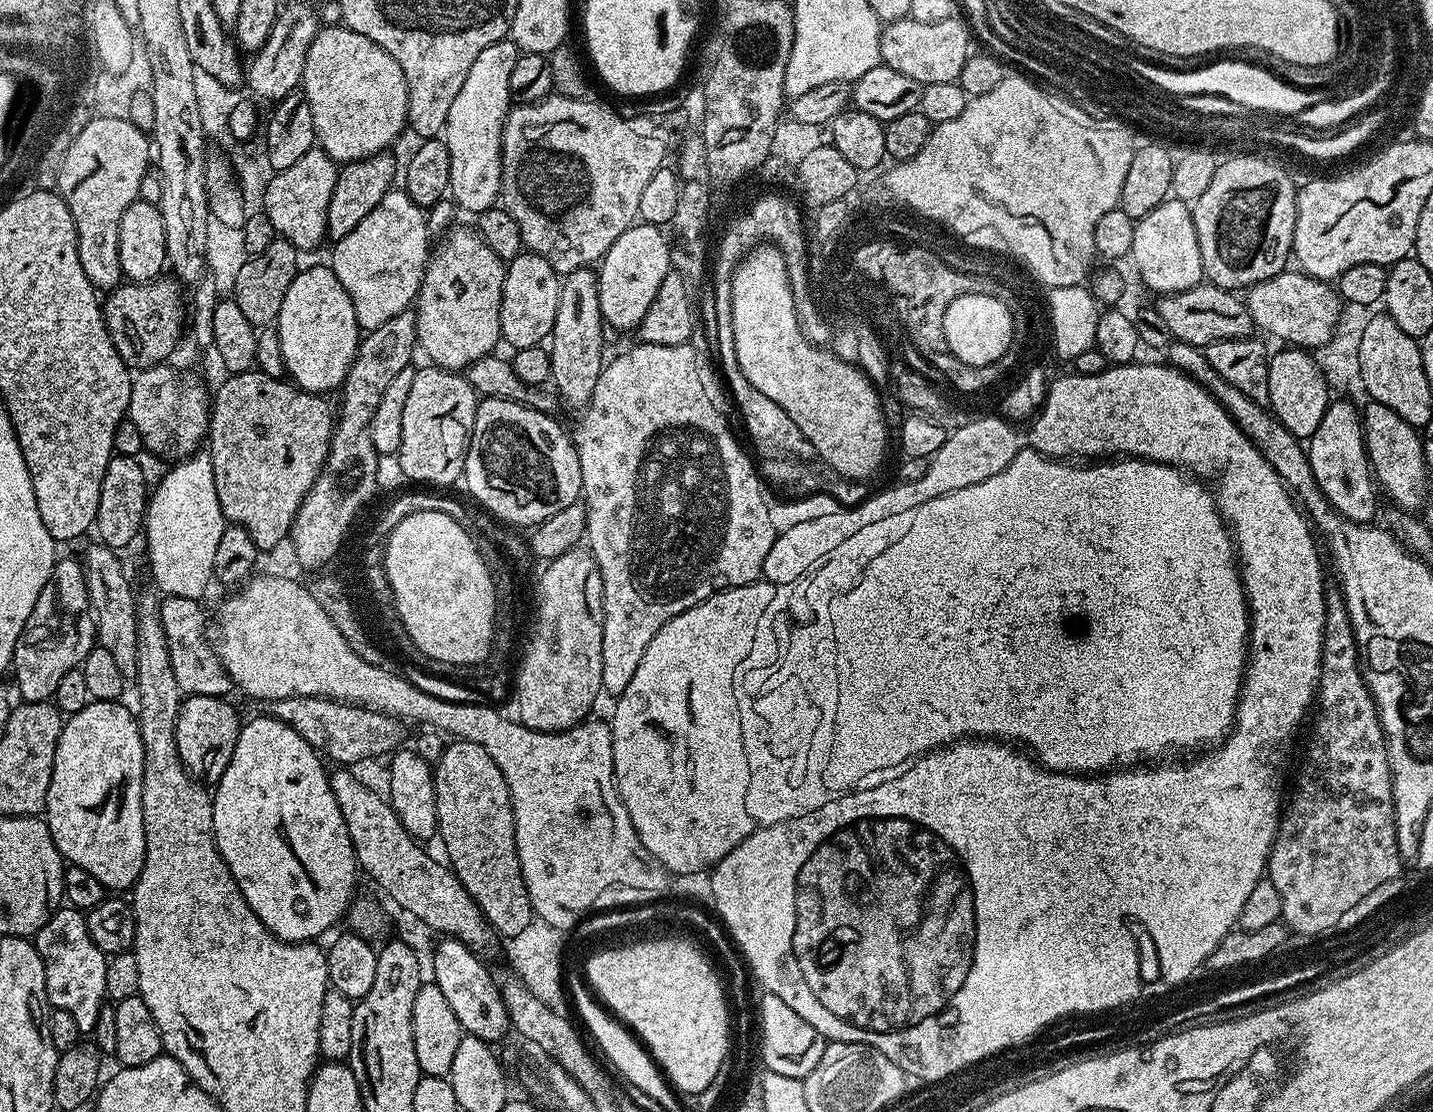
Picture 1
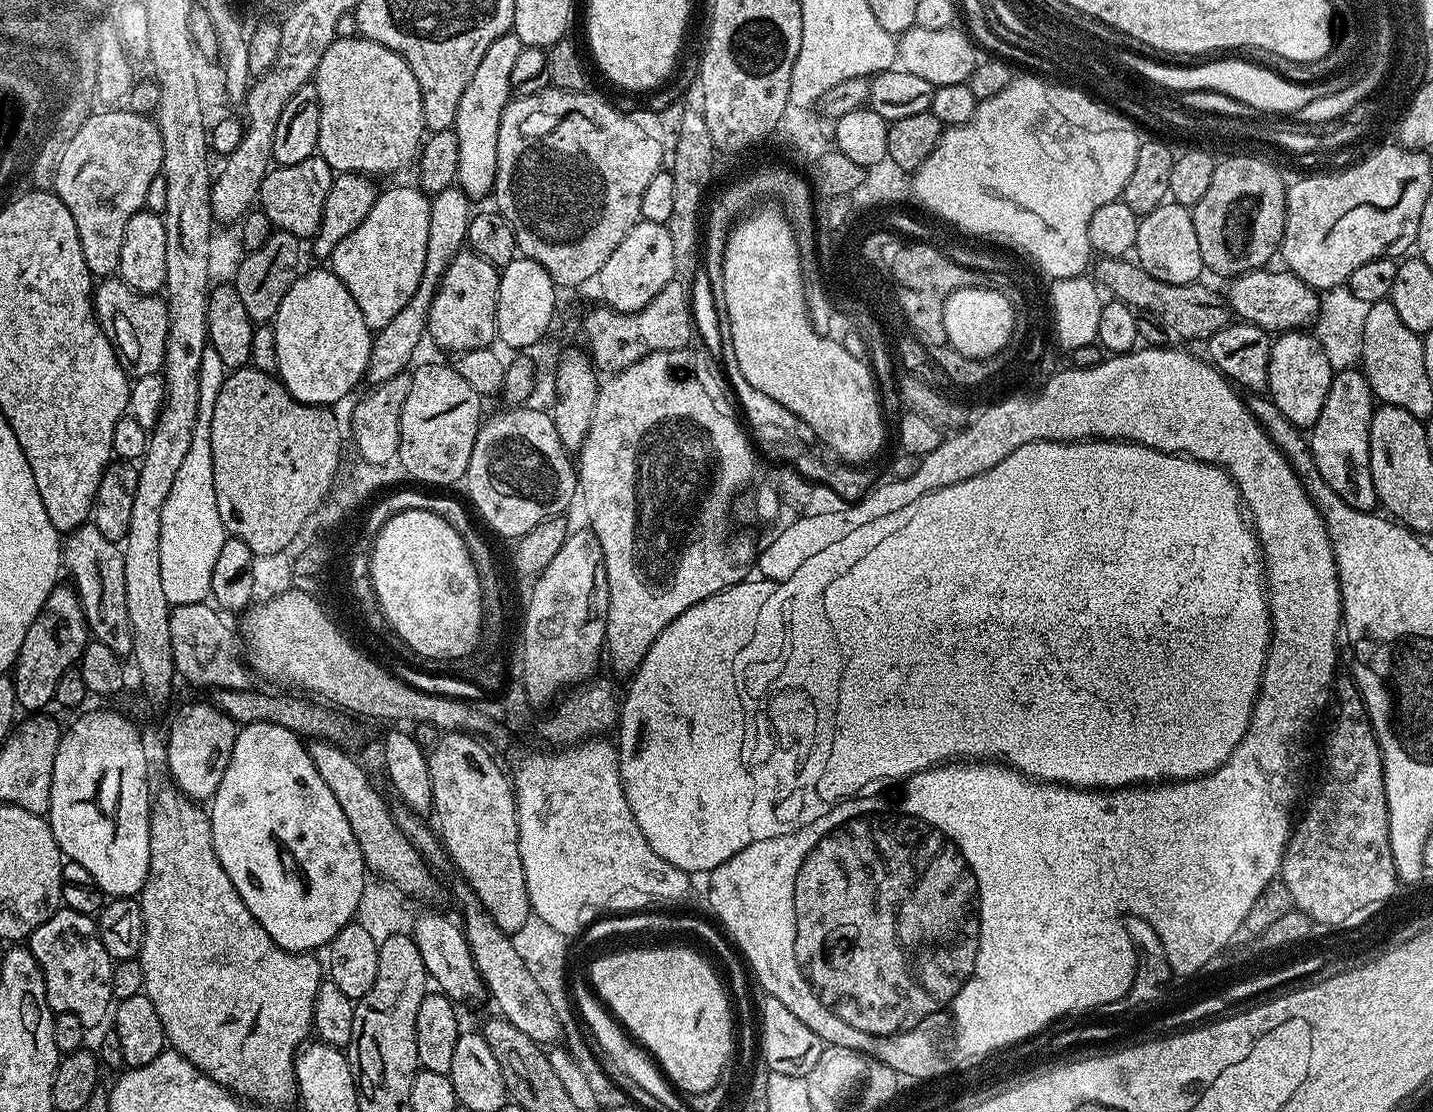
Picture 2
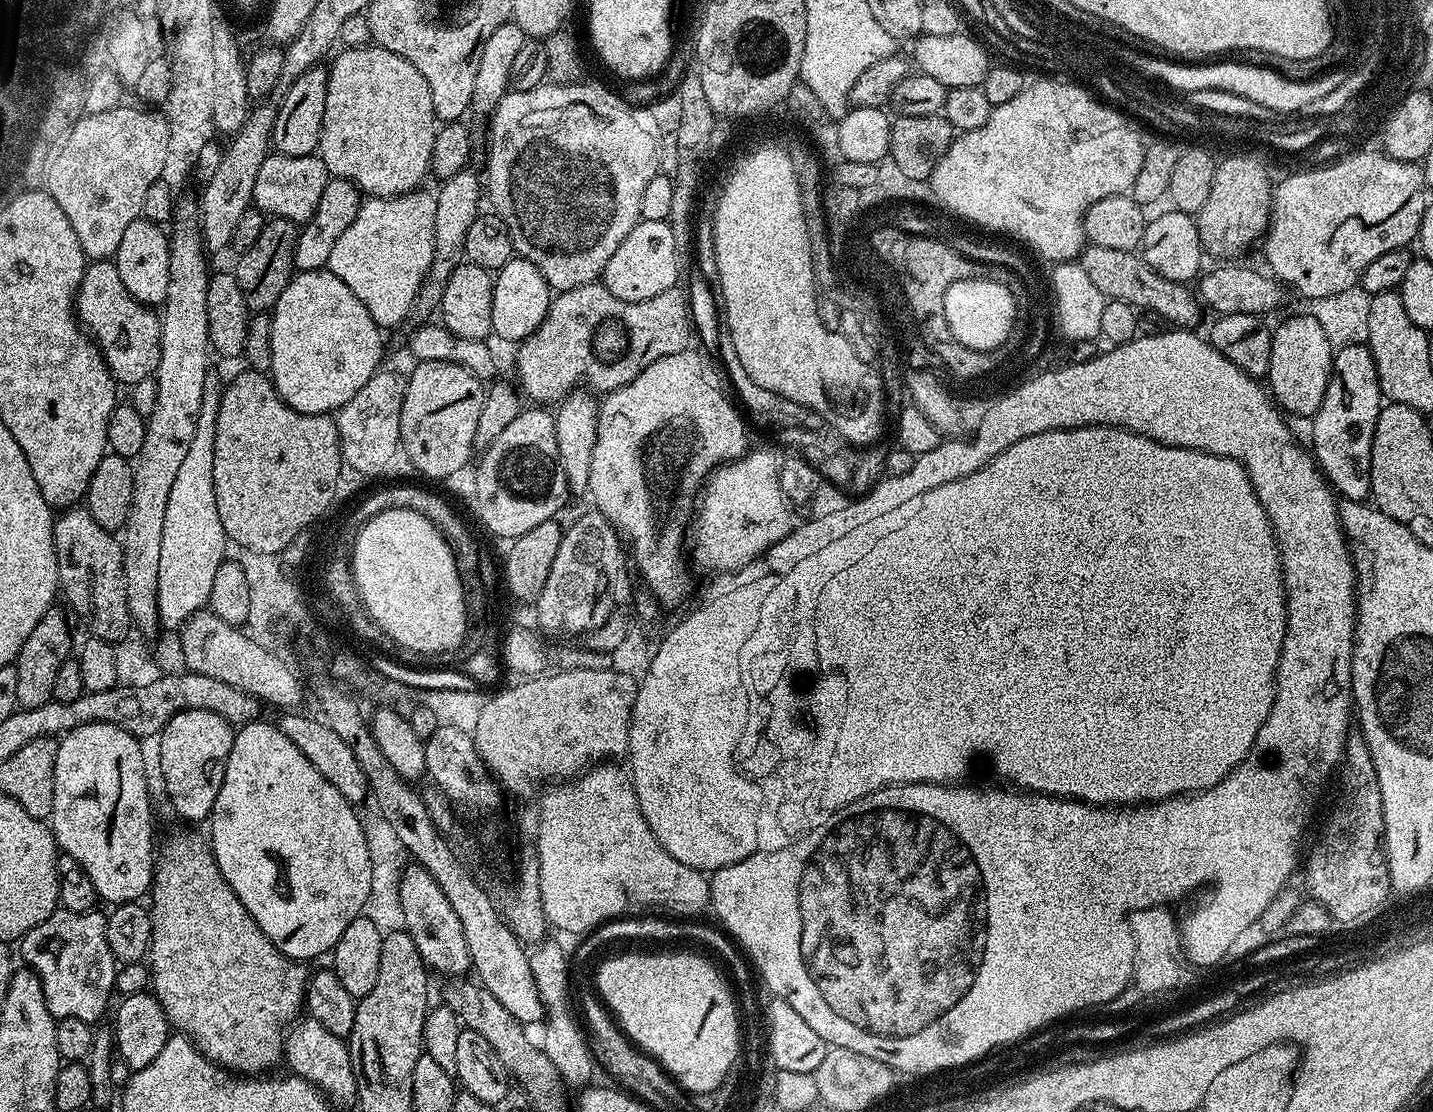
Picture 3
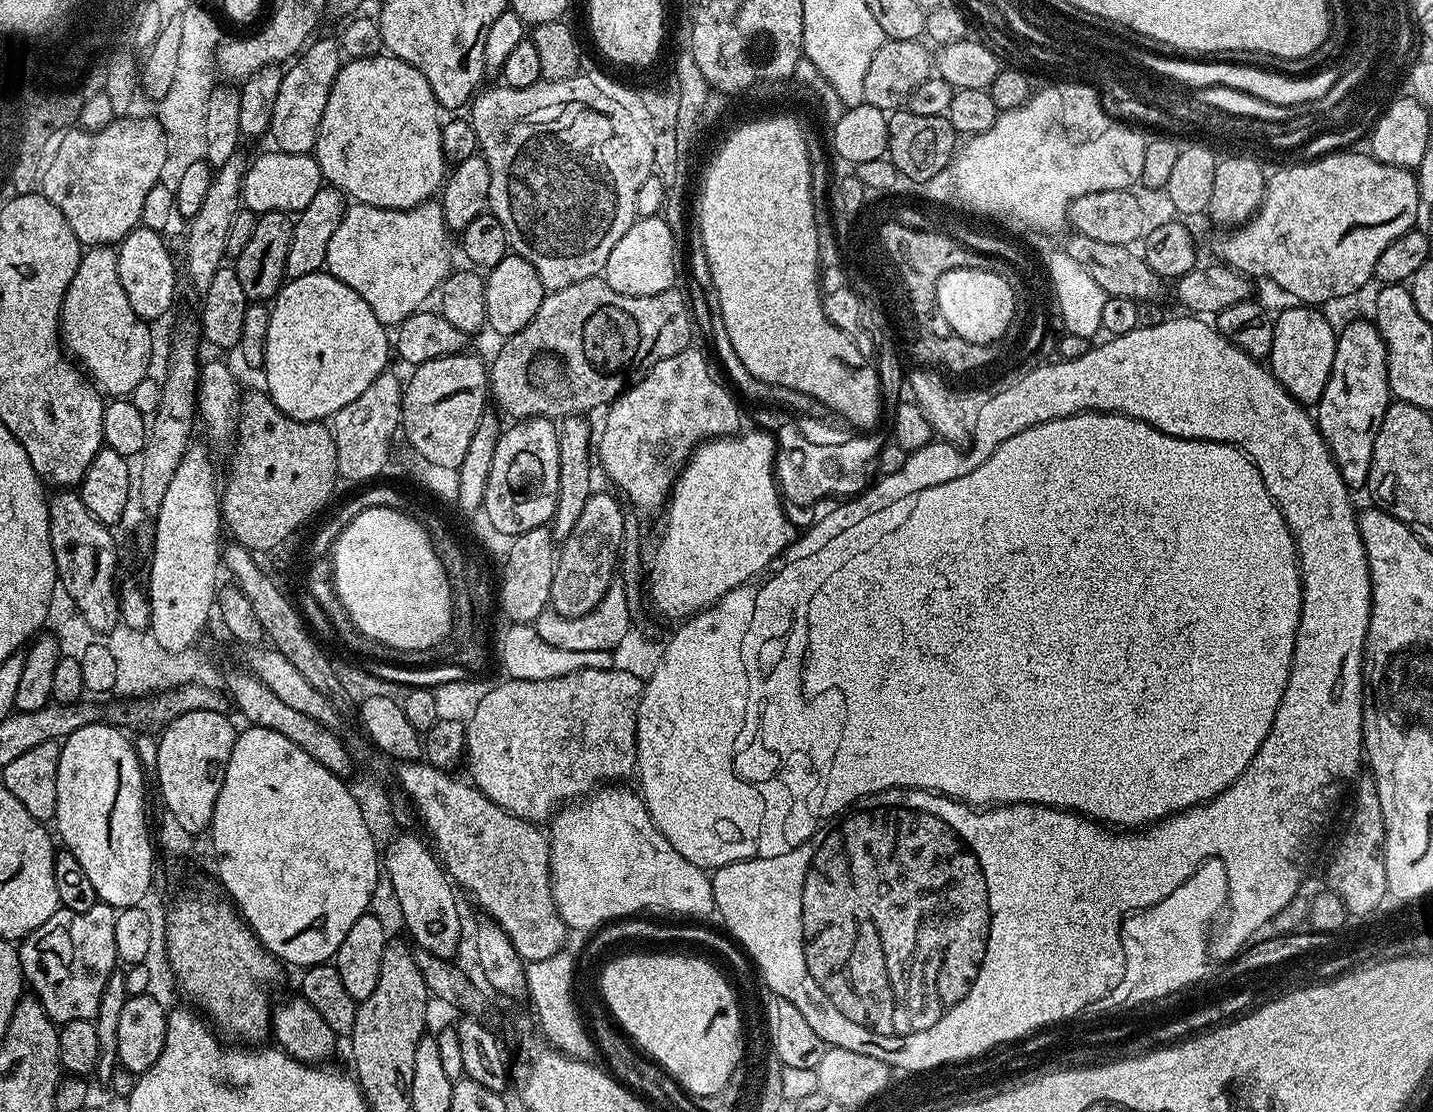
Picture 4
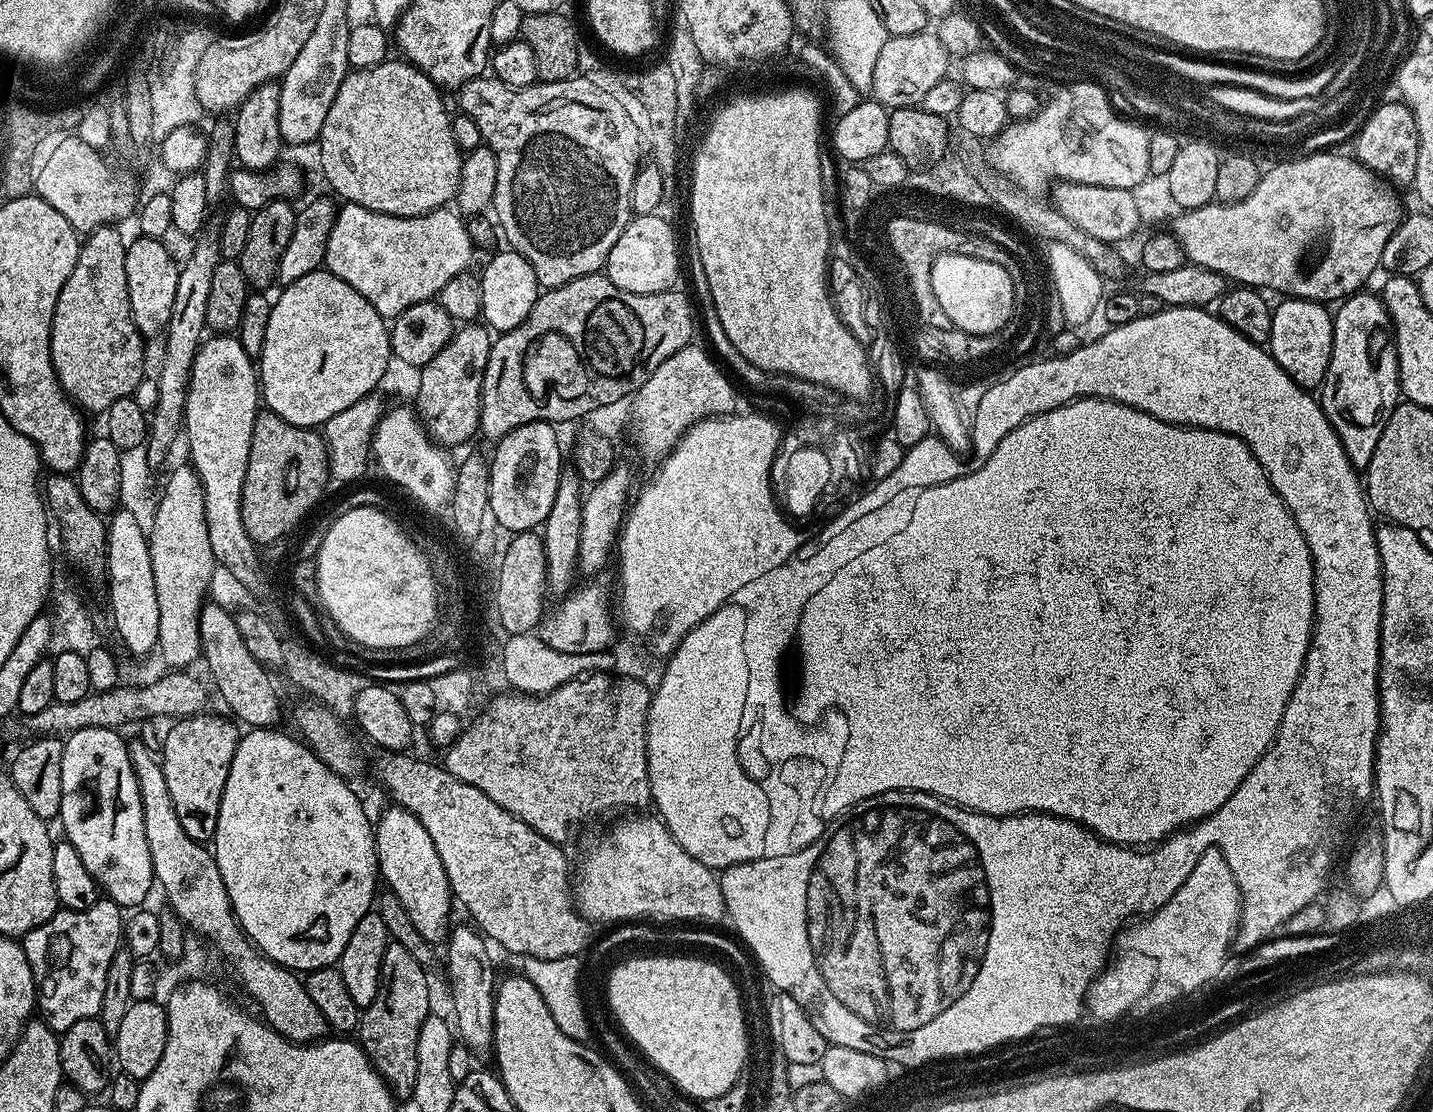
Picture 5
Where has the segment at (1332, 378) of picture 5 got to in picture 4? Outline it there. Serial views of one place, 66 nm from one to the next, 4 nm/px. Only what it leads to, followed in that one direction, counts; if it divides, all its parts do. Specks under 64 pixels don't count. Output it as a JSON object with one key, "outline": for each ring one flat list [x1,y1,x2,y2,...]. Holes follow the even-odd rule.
{"outline":[[1371,319,1356,320,1339,329,1334,350,1334,366,1326,390,1314,408,1316,427,1332,451,1334,462,1349,489,1363,489,1368,482,1374,454,1374,438,1390,403,1388,355,1384,340]]}

